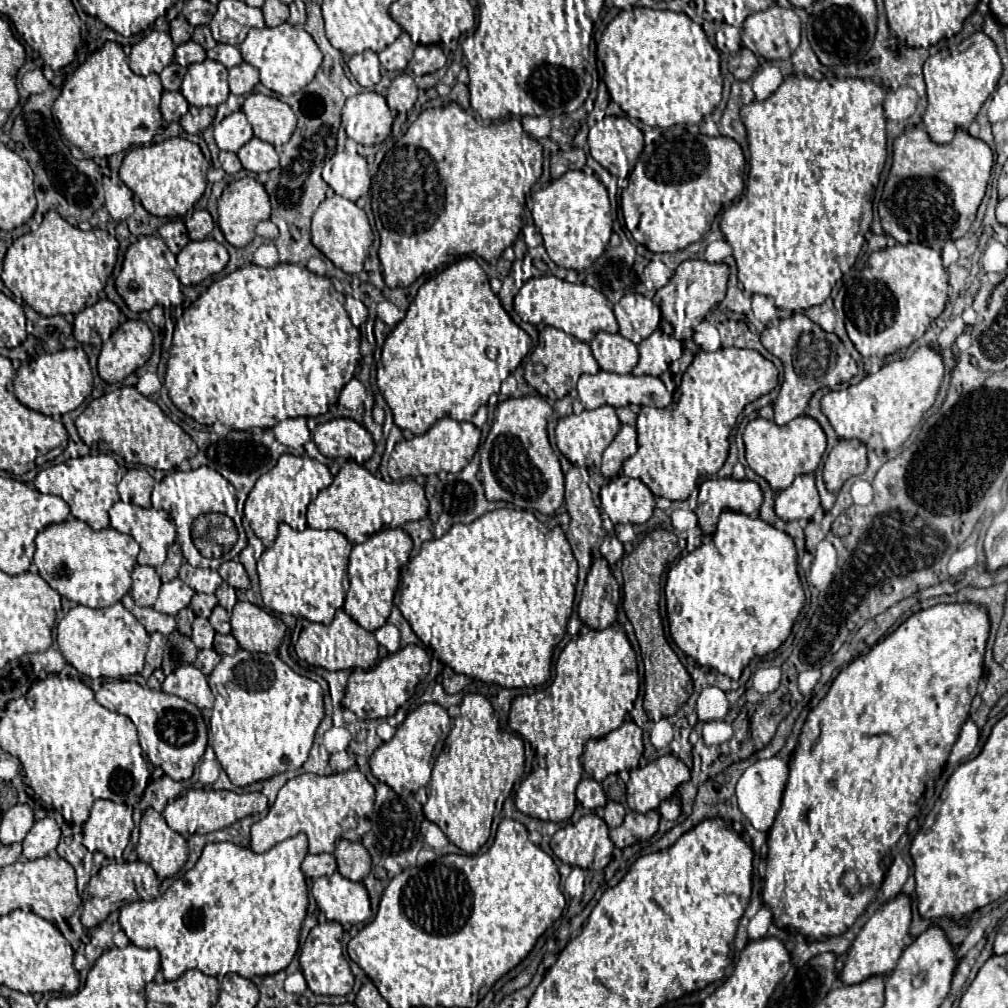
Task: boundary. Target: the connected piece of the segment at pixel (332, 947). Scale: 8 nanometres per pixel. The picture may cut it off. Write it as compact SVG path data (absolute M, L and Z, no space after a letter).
M325 921L311 929L307 941L301 947L301 971L309 989L317 995L347 995L353 989L353 973L343 957L341 937L343 927L337 921Z

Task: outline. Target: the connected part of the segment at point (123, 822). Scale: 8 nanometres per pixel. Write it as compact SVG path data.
M99 799L91 807L91 817L83 825L83 845L93 853L101 851L107 859L123 861L123 849L133 831L131 807Z

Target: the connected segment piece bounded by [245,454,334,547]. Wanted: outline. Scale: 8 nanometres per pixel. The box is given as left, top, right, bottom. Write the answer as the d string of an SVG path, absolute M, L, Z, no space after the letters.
M306 454L303 456L281 455L277 465L271 471L263 473L257 479L255 487L251 489L245 501L245 519L249 521L255 535L263 541L263 545L269 547L277 537L279 523L289 523L297 531L303 531L307 527L307 521L305 521L307 505L316 498L319 491L328 487L333 479L334 476L326 465Z

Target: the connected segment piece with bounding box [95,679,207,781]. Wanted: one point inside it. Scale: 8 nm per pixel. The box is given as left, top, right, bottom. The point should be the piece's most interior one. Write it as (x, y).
(172, 732)

